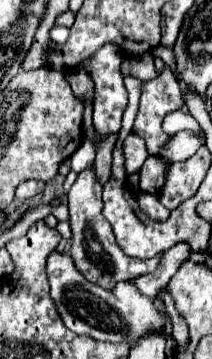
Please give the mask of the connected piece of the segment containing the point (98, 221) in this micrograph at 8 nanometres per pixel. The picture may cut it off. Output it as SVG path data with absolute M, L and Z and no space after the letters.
M87 169L85 173L79 173L77 181L73 183L73 187L67 193L67 201L69 201L69 217L71 217L71 257L75 267L83 273L83 277L103 289L113 289L119 281L131 281L137 279L145 273L151 273L157 267L157 261L161 255L141 261L141 259L133 259L127 257L115 243L115 235L111 231L111 225L105 221L105 217L101 215L103 209L103 201L101 201L101 191L103 185L93 177L93 169Z

